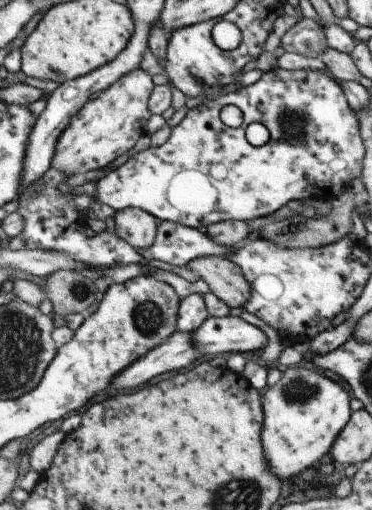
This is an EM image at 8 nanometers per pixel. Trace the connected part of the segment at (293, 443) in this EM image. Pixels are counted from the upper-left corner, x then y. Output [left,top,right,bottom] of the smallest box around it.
[262,366,352,482]

